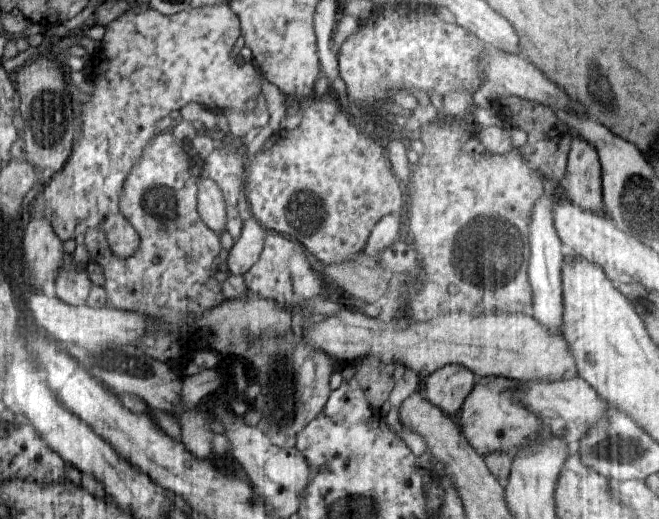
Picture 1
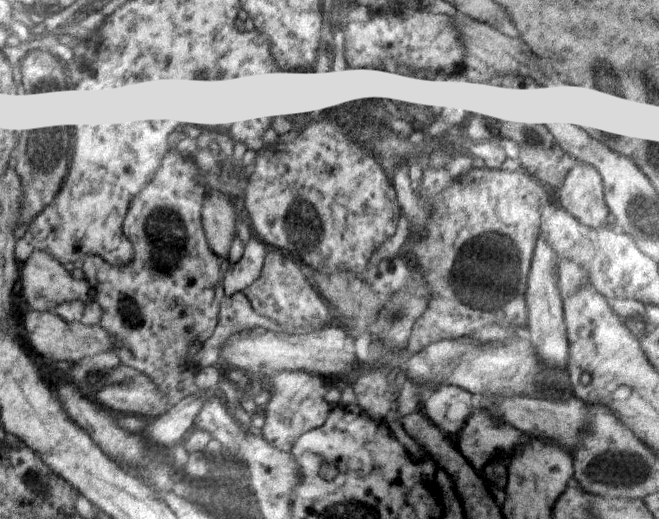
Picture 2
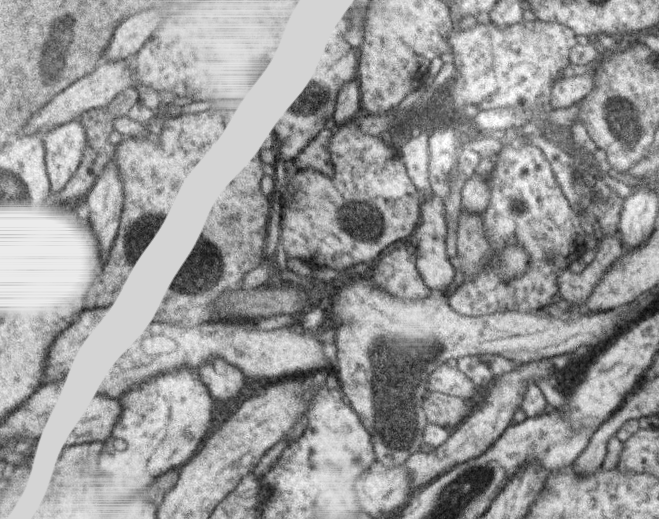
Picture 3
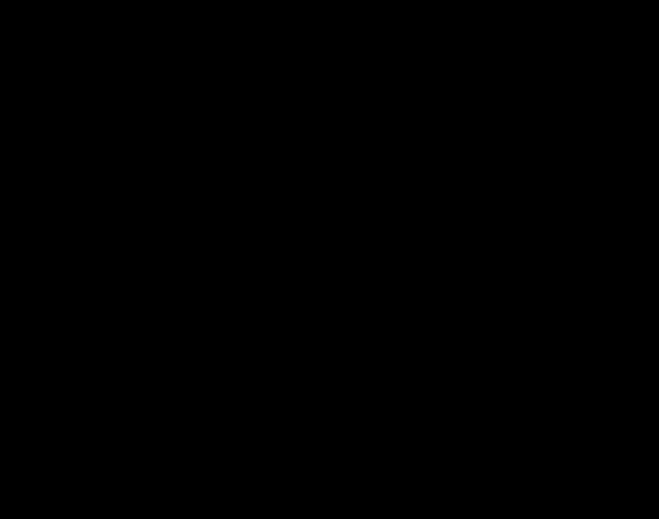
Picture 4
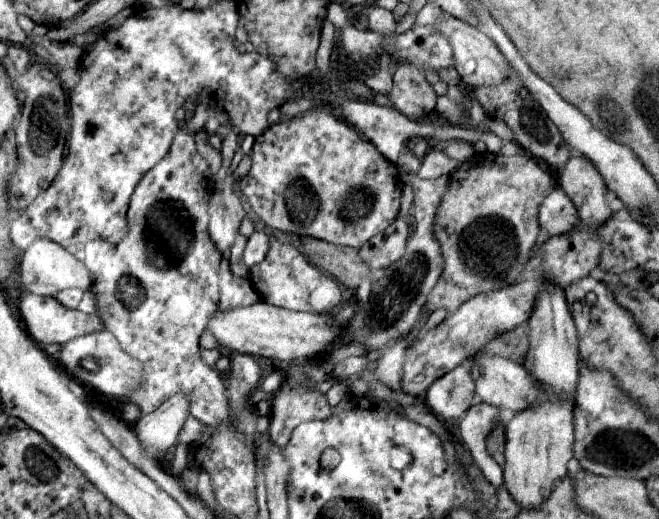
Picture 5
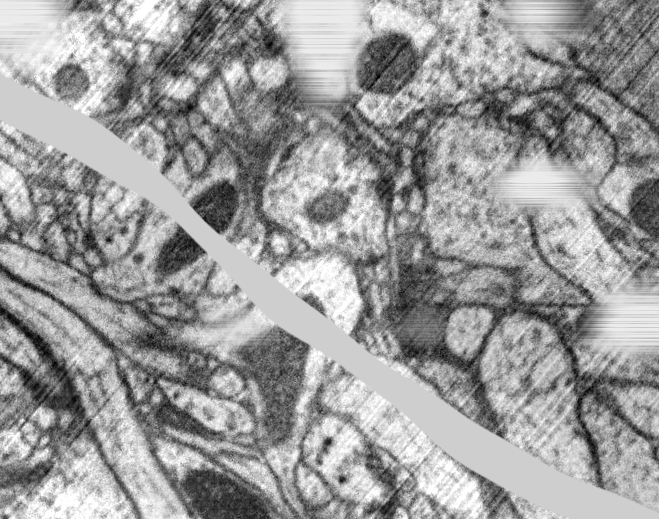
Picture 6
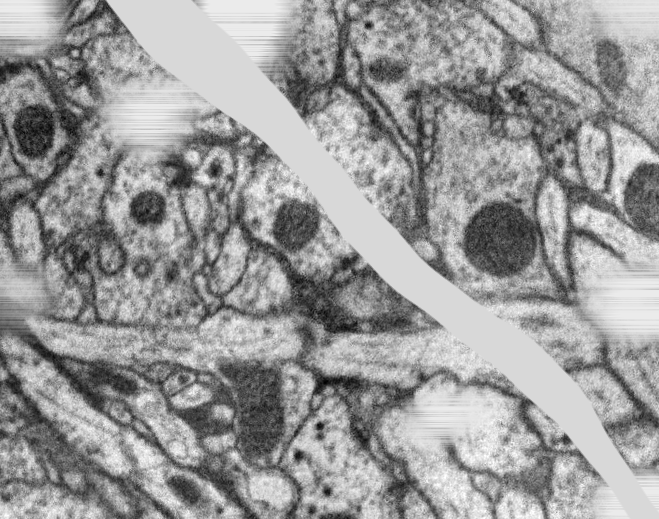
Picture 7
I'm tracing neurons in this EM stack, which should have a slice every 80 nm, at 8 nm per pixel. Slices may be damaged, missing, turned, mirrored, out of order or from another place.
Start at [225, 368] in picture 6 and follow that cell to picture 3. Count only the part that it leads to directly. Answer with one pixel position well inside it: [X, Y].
[451, 382]

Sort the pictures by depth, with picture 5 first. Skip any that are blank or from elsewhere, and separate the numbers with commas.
5, 2, 1, 7, 3, 6

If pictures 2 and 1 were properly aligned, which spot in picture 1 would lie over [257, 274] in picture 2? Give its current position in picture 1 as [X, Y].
[258, 256]

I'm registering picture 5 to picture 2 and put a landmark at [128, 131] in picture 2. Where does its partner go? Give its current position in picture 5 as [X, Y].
[129, 113]

